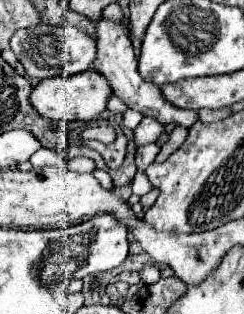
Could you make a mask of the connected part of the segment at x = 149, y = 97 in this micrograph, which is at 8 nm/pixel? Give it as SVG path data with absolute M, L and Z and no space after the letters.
M99 18L99 20L93 20L95 28L97 28L97 58L93 62L93 68L103 74L111 88L113 88L113 94L119 96L131 110L137 110L141 112L143 116L151 116L151 118L157 118L159 122L175 122L179 126L193 126L197 122L197 112L193 110L179 110L177 106L171 106L163 96L161 96L161 90L147 84L139 72L137 72L137 56L133 52L133 44L131 44L131 36L129 36L129 30L127 30L127 24L123 20L107 20L107 18Z

